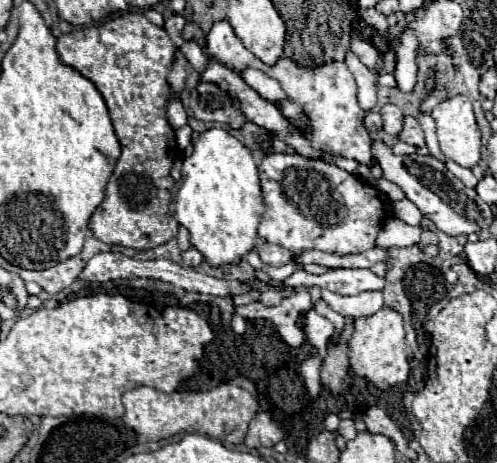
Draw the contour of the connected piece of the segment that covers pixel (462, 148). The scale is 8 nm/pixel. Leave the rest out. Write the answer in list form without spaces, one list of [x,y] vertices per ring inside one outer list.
[[[456,95],[438,103],[432,111],[438,129],[440,151],[460,167],[472,169],[480,161],[480,129],[474,119],[472,103]]]

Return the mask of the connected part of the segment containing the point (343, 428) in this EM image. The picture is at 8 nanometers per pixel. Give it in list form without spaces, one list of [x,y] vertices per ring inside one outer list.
[[[352,419],[341,420],[337,432],[339,435],[342,435],[346,441],[348,441],[348,439],[354,439],[357,435],[357,430]]]

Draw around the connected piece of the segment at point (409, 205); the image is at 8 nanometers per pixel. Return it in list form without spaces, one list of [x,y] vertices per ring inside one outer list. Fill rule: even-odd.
[[[402,199],[402,201],[396,201],[394,203],[394,209],[396,209],[396,217],[398,219],[402,219],[404,223],[408,223],[408,225],[420,225],[420,221],[422,221],[422,213],[420,213],[420,209],[410,201],[410,199]]]

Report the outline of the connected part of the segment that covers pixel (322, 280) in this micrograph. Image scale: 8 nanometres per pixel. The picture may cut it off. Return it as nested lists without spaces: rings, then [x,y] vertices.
[[[334,269],[324,275],[314,275],[312,283],[320,289],[330,289],[340,295],[354,295],[362,291],[382,291],[384,279],[370,269]]]

